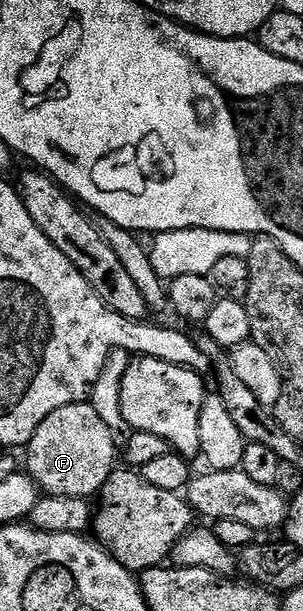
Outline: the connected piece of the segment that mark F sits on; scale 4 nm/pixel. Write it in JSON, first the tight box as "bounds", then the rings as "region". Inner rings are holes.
{"bounds":[24,401,116,499],"region":[[[87,401],[70,403],[68,406],[60,407],[59,410],[54,410],[40,422],[40,426],[33,432],[25,447],[24,468],[45,495],[89,499],[101,493],[108,478],[115,471],[116,444],[111,428],[100,418],[100,414],[96,413],[93,403]]]}

